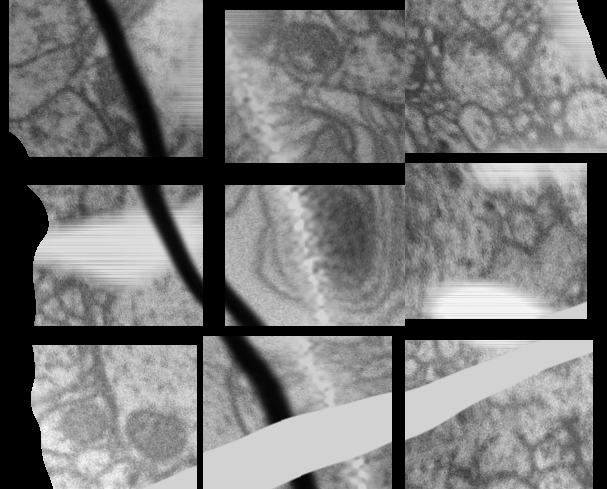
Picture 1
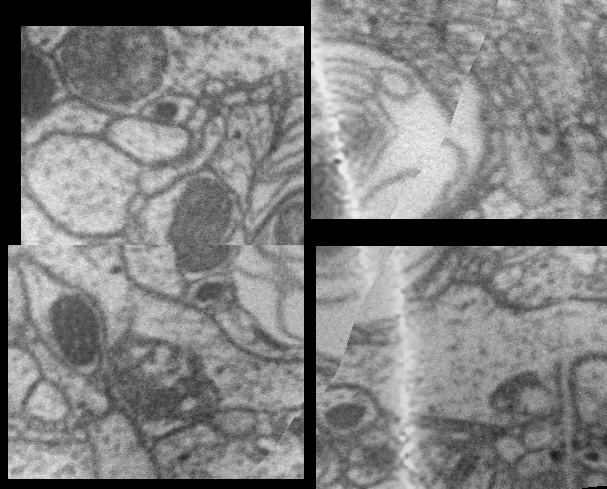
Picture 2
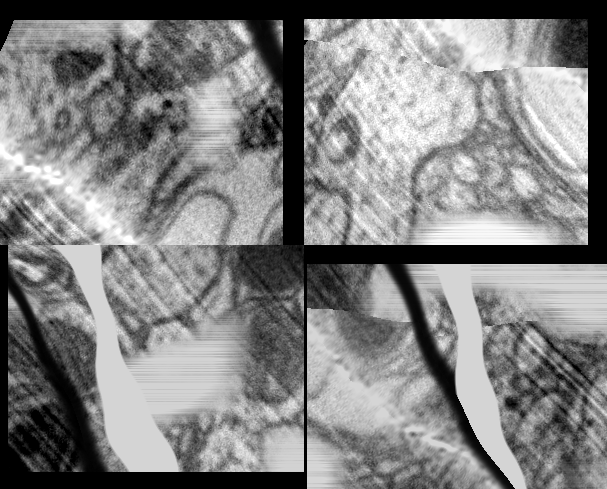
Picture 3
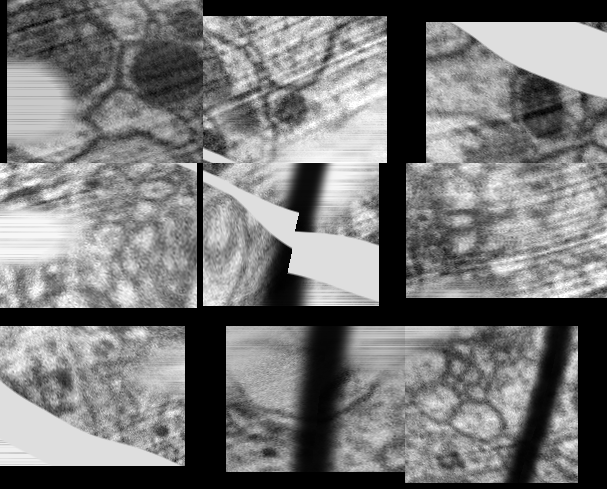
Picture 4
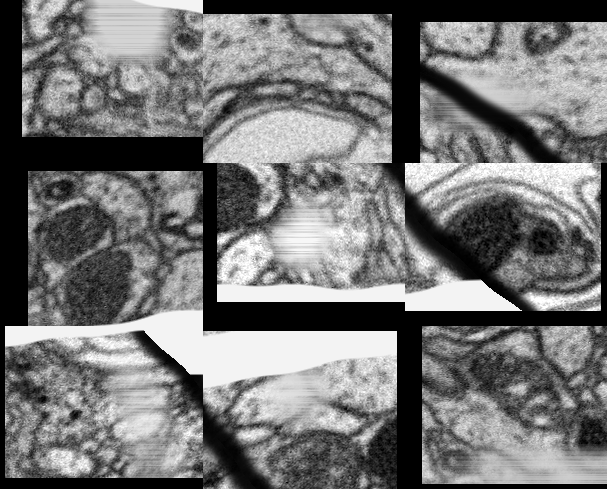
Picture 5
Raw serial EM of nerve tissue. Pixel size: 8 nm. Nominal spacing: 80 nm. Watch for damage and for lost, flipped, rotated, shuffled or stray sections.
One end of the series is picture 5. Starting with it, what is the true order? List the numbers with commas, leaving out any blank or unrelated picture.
5, 3, 2, 4, 1

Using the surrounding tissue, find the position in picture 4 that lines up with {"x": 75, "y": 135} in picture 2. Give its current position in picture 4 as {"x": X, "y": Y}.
{"x": 112, "y": 134}

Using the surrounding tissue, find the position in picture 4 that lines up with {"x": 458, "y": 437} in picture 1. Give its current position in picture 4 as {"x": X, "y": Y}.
{"x": 82, "y": 189}

